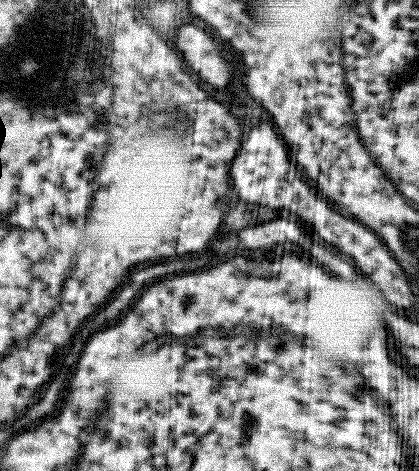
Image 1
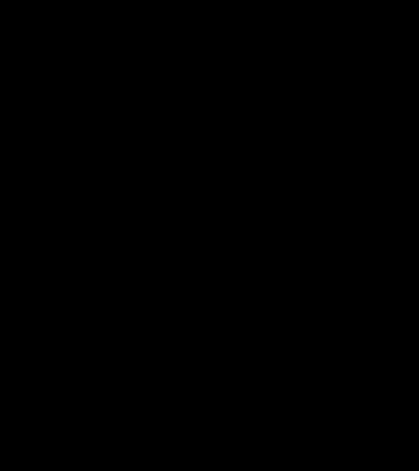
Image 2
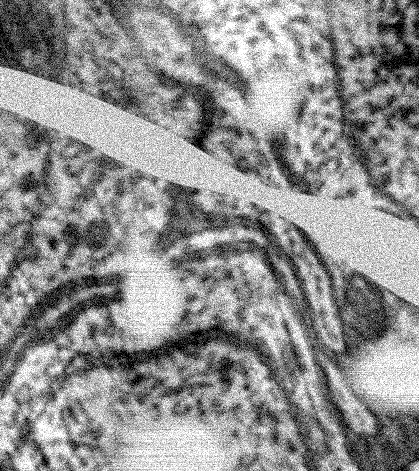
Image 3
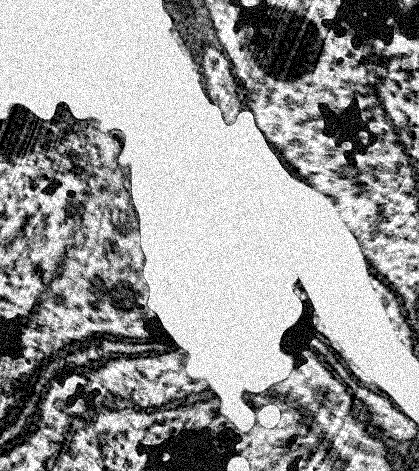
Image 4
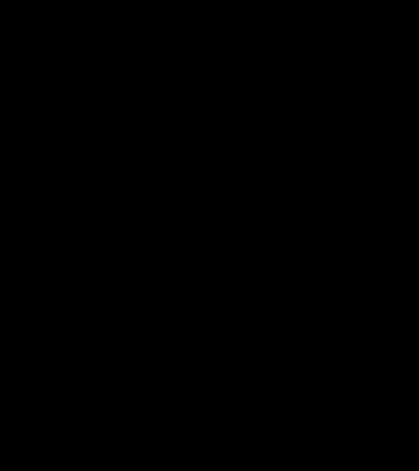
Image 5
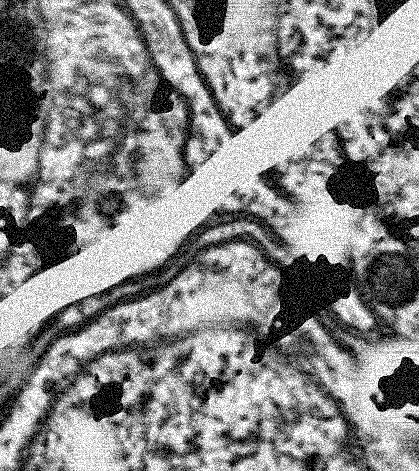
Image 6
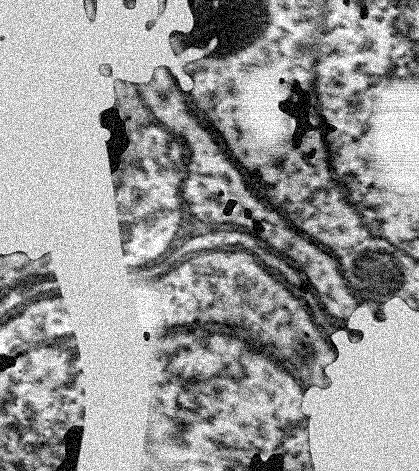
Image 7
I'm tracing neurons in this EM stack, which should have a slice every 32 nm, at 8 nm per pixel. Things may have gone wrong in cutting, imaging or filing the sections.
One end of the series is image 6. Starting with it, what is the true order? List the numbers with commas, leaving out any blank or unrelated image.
6, 7, 3, 4, 1

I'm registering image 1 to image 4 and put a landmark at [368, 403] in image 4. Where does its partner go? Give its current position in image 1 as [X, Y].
[404, 333]

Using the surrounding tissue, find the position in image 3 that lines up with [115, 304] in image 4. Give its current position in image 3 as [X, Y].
[87, 246]

